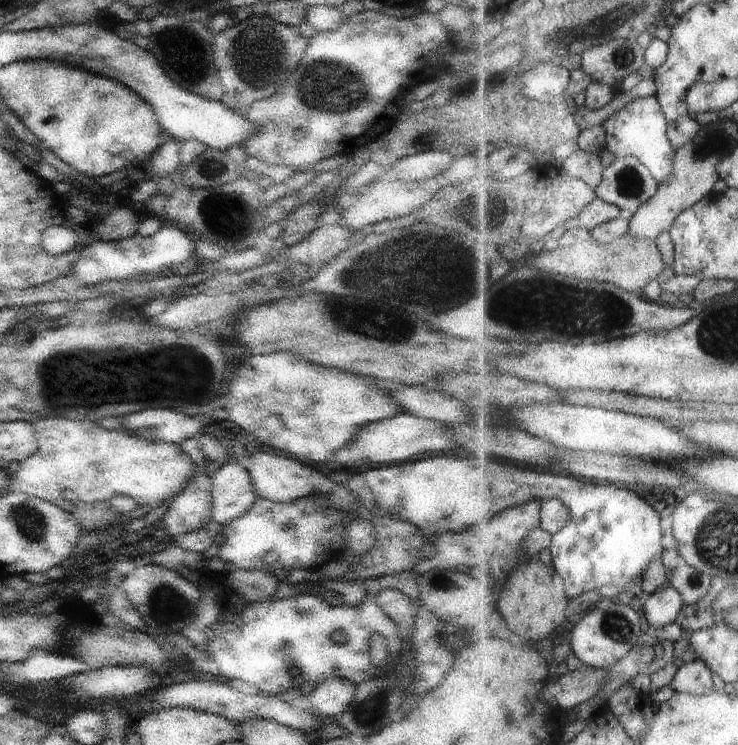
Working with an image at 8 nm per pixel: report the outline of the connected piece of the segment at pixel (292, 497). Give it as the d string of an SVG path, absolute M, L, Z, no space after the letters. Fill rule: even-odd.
M258 451L252 456L248 474L252 477L256 492L260 497L270 499L277 503L291 503L310 495L323 495L336 486L328 476L322 472L301 464L300 462L278 455L278 452Z

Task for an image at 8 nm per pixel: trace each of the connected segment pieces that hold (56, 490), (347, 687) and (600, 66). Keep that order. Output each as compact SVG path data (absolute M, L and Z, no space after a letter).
M48 417L37 420L33 429L39 448L20 463L10 490L41 498L72 514L78 501L107 502L114 495L132 497L138 507L170 504L197 472L182 445L144 441L122 430L102 430L88 420Z
M334 677L317 685L309 694L311 708L320 717L337 720L350 706L356 694L356 685L349 680Z
M610 40L608 44L588 49L583 68L592 80L615 87L630 74L639 72L647 62L647 50L633 40Z

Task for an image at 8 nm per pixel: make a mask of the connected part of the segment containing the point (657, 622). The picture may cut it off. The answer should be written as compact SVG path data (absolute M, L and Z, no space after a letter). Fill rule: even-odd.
M667 586L650 596L646 600L645 610L652 630L676 623L685 605L682 593L672 586Z

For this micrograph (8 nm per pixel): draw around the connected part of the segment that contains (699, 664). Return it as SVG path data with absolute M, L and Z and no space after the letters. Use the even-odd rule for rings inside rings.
M698 658L682 666L673 680L677 693L707 695L714 693L714 674L709 663Z

